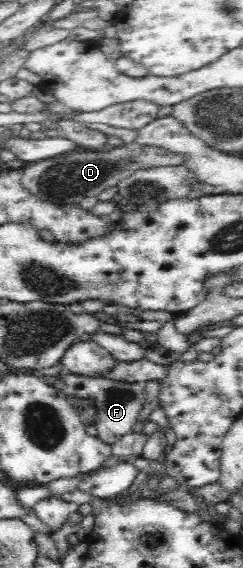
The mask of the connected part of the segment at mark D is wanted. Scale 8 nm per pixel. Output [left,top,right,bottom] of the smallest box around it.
[22,141,184,205]

